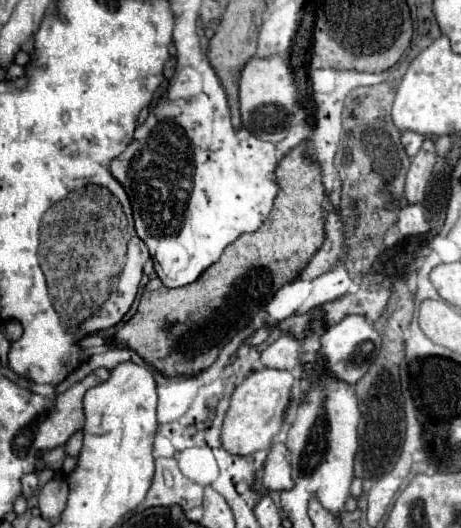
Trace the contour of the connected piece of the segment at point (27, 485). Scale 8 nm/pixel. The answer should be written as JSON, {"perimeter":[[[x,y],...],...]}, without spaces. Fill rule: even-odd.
{"perimeter":[[[36,472],[26,474],[26,476],[22,478],[22,496],[24,496],[26,500],[28,500],[28,498],[35,494],[37,490],[38,490],[38,478]]]}

